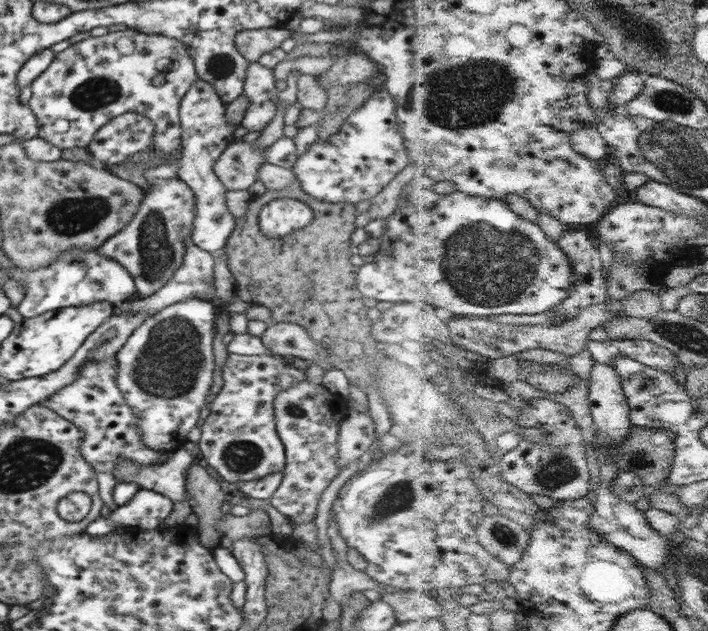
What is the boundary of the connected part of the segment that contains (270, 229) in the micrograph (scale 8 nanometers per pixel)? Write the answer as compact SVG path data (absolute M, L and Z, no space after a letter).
M277 199L262 207L259 214L259 226L262 234L268 238L280 238L300 230L314 220L314 211L304 201Z

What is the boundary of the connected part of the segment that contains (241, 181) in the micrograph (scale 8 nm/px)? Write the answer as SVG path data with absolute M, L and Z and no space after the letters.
M240 141L222 151L213 169L227 191L248 190L264 163L264 149L257 148L254 142Z

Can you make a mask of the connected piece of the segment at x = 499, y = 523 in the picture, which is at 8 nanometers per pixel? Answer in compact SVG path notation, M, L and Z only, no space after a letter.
M500 513L486 516L477 532L485 548L510 568L521 563L533 540L527 528Z

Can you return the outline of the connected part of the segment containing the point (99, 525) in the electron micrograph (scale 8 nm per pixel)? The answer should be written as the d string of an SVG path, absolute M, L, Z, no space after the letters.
M140 489L126 502L117 506L107 517L98 516L86 528L86 533L93 538L101 538L112 532L116 526L126 526L136 531L162 529L164 521L172 512L173 502L152 490Z

